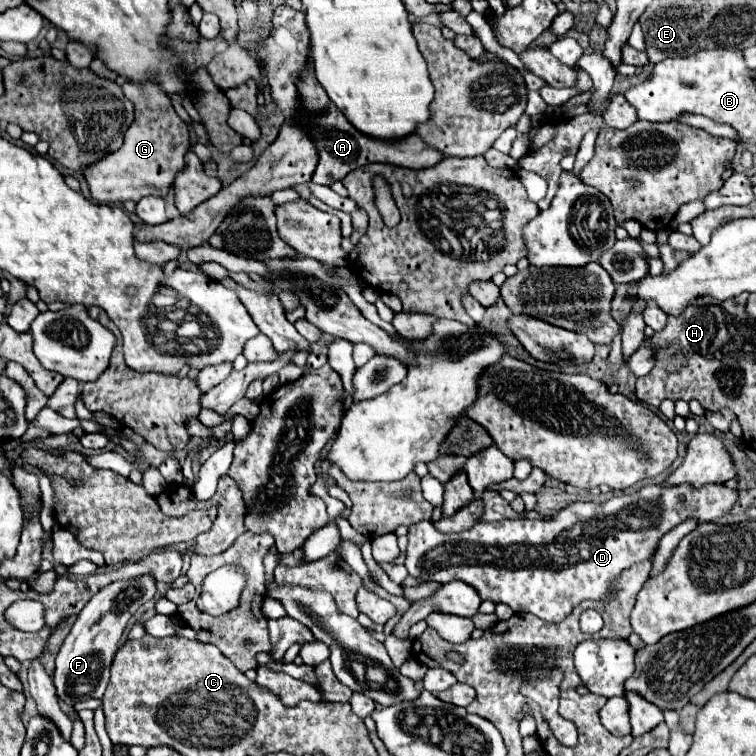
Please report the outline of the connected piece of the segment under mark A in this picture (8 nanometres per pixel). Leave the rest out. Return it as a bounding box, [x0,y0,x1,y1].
[306,104,446,186]

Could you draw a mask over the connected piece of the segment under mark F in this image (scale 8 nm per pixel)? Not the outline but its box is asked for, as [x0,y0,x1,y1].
[54,574,156,706]

